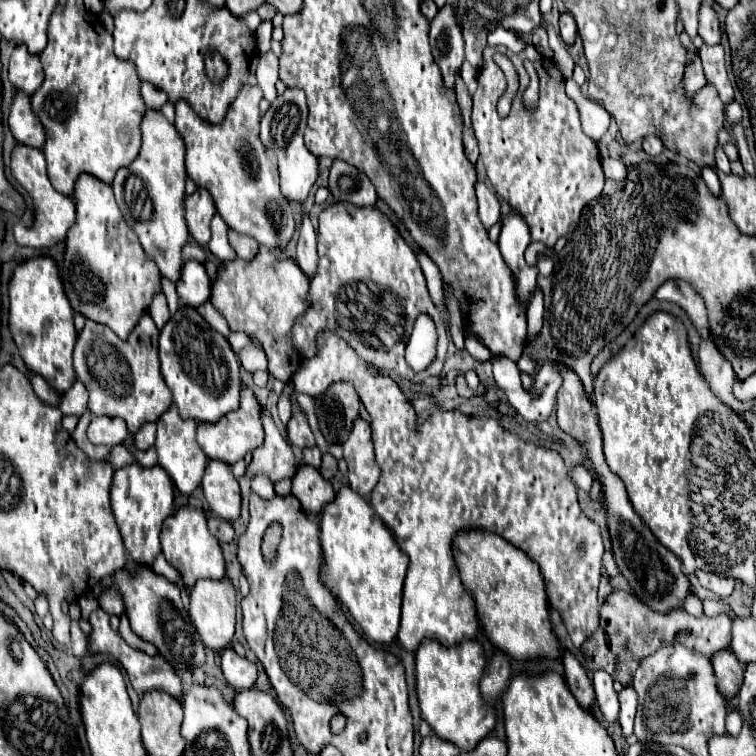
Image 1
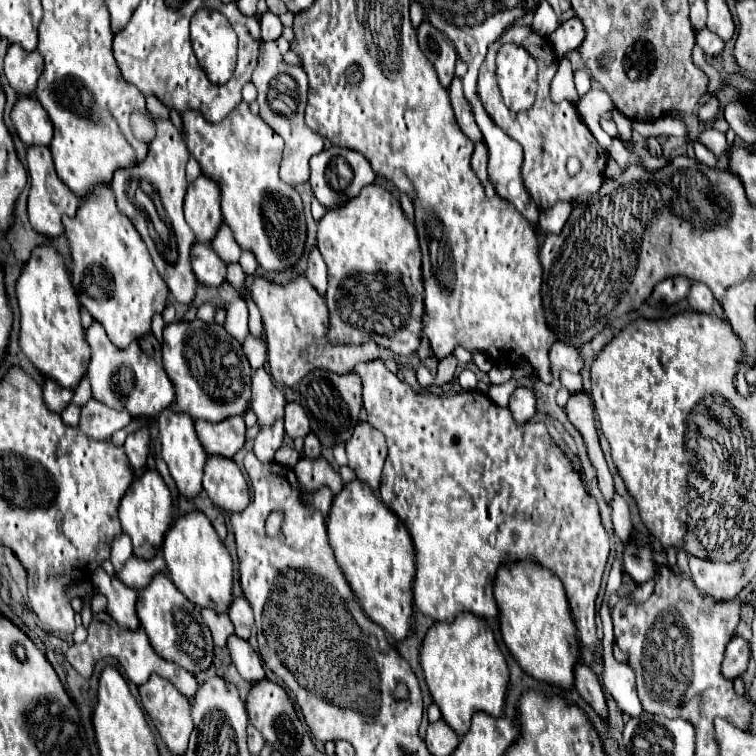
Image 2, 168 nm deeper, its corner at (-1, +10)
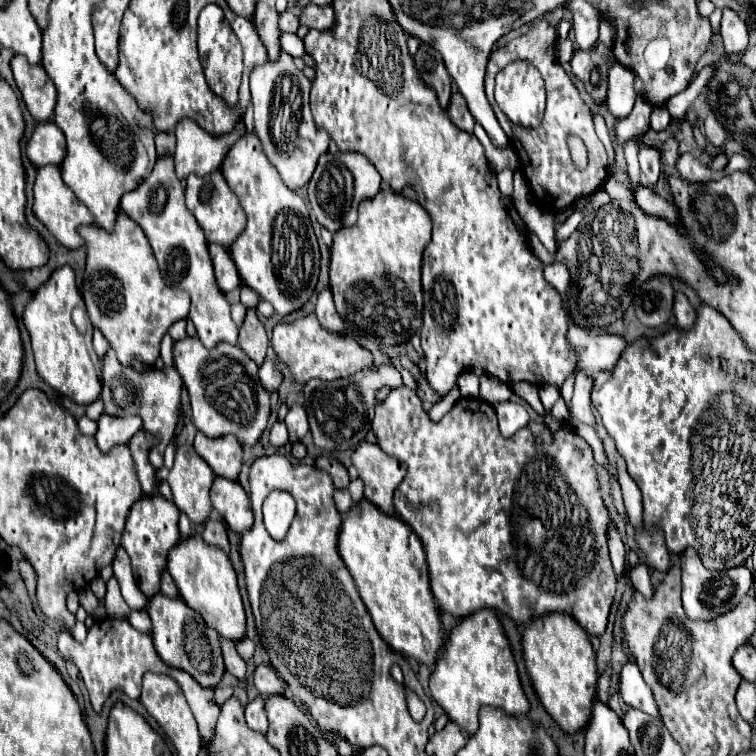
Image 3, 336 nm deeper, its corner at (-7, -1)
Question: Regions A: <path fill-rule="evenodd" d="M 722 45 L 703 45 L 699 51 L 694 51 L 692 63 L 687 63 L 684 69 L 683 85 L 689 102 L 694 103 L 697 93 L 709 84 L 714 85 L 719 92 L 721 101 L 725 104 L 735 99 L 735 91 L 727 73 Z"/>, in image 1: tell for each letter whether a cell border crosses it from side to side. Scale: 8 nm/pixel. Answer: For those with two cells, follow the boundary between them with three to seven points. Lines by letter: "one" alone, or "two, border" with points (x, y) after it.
A: two, border (698, 51), (703, 74), (708, 84)

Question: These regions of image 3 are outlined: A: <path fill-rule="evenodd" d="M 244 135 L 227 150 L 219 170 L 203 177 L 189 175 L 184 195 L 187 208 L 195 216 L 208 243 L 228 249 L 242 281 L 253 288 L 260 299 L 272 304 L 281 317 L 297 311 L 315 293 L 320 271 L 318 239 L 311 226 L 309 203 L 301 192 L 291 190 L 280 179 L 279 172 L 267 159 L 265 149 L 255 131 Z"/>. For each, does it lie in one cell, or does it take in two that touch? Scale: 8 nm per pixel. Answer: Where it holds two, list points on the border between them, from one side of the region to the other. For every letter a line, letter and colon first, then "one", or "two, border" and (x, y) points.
A: two, border (220, 170), (222, 178), (230, 191), (238, 199), (245, 215), (244, 228), (228, 248)

